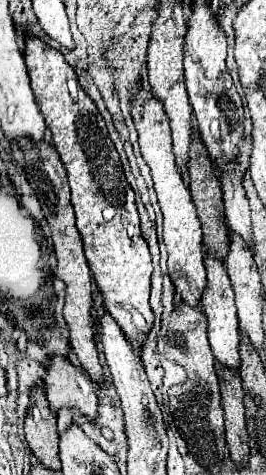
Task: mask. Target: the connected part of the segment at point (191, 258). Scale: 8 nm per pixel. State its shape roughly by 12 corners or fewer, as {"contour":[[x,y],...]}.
{"contour":[[143,85],[131,109],[163,213],[169,277],[199,307],[201,223],[175,169],[167,115]]}

